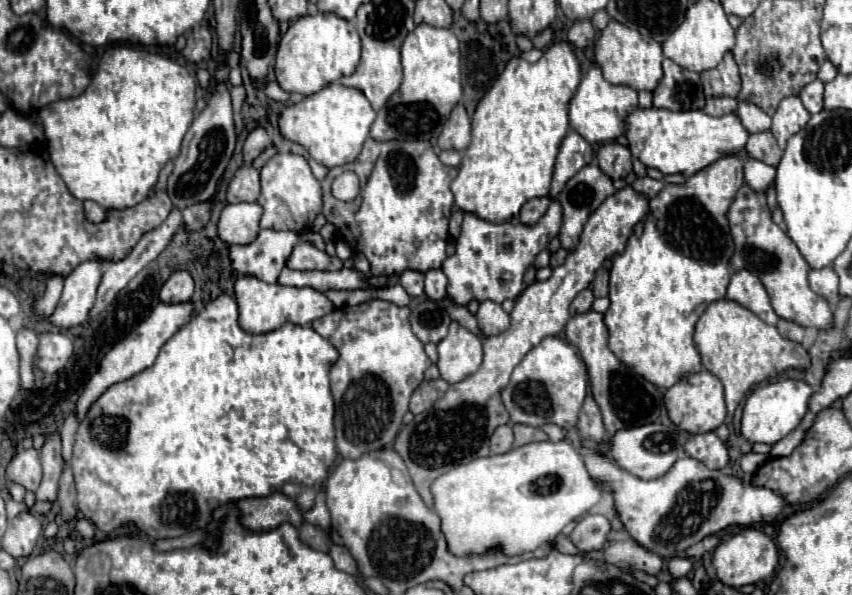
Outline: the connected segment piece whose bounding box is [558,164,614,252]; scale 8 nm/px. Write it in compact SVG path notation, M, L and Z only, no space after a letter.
M588 164L582 172L568 180L566 188L558 196L564 208L560 242L566 252L576 248L590 210L596 210L610 194L614 194L612 180L596 164Z

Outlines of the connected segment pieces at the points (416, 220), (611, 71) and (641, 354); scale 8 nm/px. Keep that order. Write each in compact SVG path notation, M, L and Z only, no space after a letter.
M410 140L410 142L382 142L378 144L380 156L374 164L374 170L366 182L362 192L362 204L356 214L344 218L342 214L332 212L334 224L338 234L344 238L344 224L348 226L346 240L352 242L354 250L364 254L372 266L372 276L386 276L394 278L406 268L426 272L430 268L440 268L446 260L446 240L448 240L448 218L452 214L454 196L450 192L450 182L456 178L458 168L444 166L440 158L434 154L430 142L424 140Z
M610 20L610 24L600 32L594 52L596 52L596 64L602 68L604 78L610 84L626 84L638 92L640 90L652 92L662 80L662 60L664 60L662 46L654 40L652 42L642 40L640 32L634 32L616 20Z
M726 156L708 168L700 170L684 184L666 184L664 190L650 200L648 216L634 228L626 250L612 260L610 270L610 308L604 322L610 332L610 350L636 374L658 388L670 388L680 378L700 372L702 362L694 344L694 326L708 304L726 296L726 286L732 276L730 256L734 242L728 226L728 210L736 192L744 184L744 160Z

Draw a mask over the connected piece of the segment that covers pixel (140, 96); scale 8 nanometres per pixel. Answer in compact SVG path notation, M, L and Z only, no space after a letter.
M112 46L100 58L98 72L84 94L48 104L39 109L38 116L44 126L50 160L68 190L78 200L94 200L106 210L124 210L140 204L156 184L162 166L178 156L182 138L194 120L194 106L196 80L184 66L148 50Z

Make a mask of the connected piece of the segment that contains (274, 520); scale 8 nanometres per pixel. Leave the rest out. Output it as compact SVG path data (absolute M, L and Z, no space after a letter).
M274 492L264 498L246 498L238 502L242 512L242 524L252 530L272 530L282 522L290 522L292 526L302 524L302 512L294 500L282 496L282 492Z

